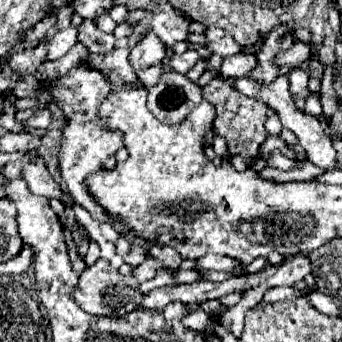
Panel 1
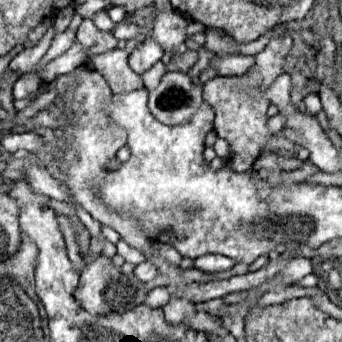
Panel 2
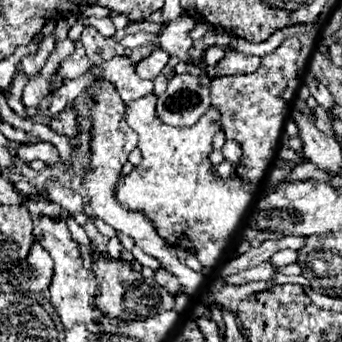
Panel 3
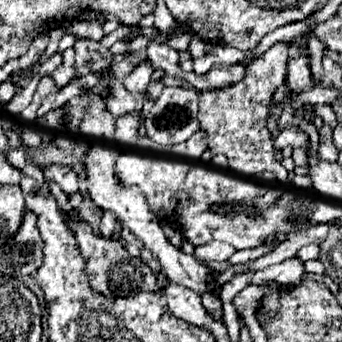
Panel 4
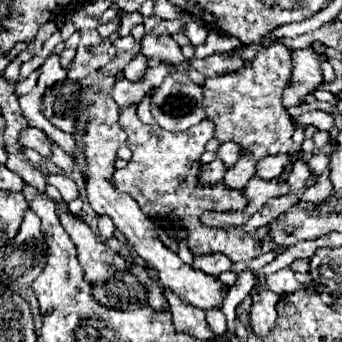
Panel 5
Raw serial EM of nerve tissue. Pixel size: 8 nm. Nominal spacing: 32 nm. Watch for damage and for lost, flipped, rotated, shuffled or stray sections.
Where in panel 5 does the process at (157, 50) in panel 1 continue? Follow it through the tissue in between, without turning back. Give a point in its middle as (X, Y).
(135, 71)

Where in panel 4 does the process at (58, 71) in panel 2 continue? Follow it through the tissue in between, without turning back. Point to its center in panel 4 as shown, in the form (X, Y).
(64, 75)

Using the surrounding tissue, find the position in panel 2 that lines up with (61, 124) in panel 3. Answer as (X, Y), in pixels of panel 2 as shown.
(48, 116)

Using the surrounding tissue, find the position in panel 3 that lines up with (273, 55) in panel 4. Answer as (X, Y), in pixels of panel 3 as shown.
(285, 51)

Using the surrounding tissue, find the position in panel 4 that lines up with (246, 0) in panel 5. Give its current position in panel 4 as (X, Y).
(246, 7)

